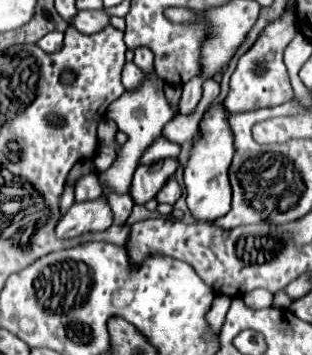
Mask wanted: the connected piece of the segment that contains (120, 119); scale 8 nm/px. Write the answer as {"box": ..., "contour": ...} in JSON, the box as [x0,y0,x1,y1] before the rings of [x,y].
{"box":[99,74,177,192],"contour":[[[149,74],[141,88],[137,88],[137,90],[133,90],[133,92],[125,92],[121,98],[117,98],[117,100],[109,106],[107,118],[115,120],[115,124],[119,126],[119,130],[123,130],[123,132],[129,136],[129,140],[127,140],[127,144],[121,146],[121,152],[117,154],[115,164],[113,164],[109,170],[105,170],[105,172],[99,174],[99,180],[101,180],[103,186],[113,188],[115,192],[129,192],[129,188],[131,188],[131,176],[133,176],[135,168],[139,166],[139,162],[137,162],[139,156],[143,154],[143,150],[145,150],[157,136],[161,136],[163,126],[177,114],[177,112],[171,108],[171,104],[167,102],[167,98],[165,98],[165,94],[163,94],[163,86],[165,86],[165,84],[163,84],[163,80],[157,78],[157,74],[153,74],[153,76]]]}

